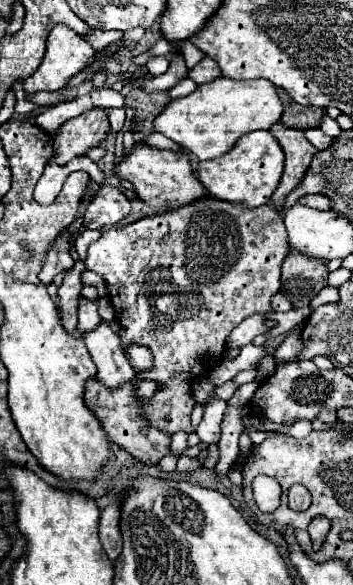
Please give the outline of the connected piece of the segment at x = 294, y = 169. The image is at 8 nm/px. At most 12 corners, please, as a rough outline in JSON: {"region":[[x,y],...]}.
{"region":[[276,122],[270,132],[286,154],[282,180],[272,194],[278,202],[310,166],[316,148],[302,130]]}

